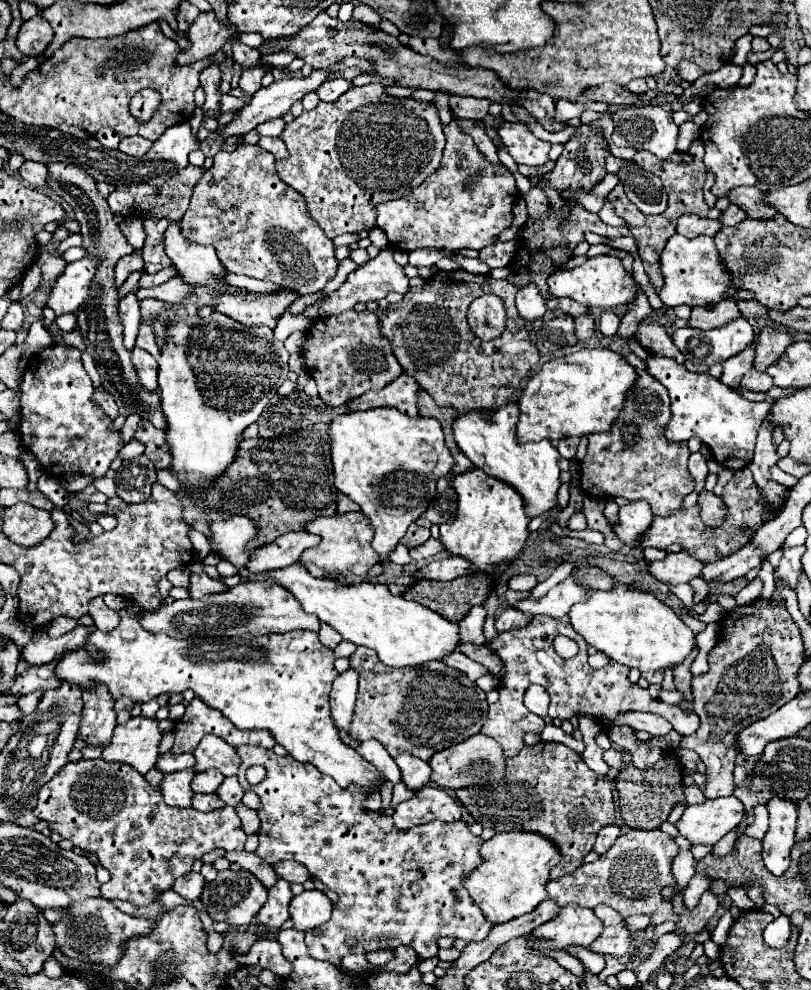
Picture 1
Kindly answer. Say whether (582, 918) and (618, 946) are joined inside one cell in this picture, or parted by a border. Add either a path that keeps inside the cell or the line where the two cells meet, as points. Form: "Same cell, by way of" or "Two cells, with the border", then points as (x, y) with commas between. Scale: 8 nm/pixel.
Two cells, with the border (590, 947), (604, 930), (603, 923), (597, 918), (593, 909)

